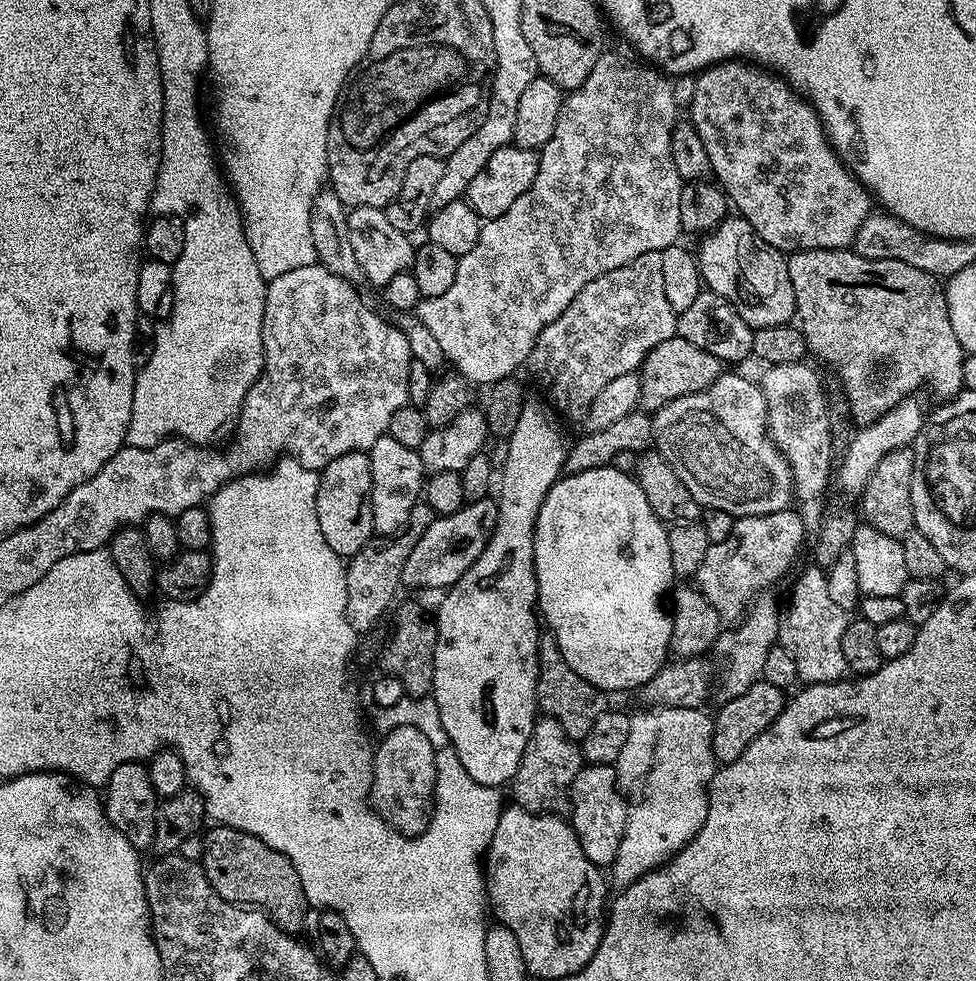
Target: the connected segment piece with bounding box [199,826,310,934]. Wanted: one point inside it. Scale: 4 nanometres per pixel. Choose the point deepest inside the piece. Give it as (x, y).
(241, 868)

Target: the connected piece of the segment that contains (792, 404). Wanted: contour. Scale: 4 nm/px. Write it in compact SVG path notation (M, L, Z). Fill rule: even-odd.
M801 362L799 364L774 364L763 369L764 377L758 380L762 394L766 400L766 410L768 411L768 436L776 444L776 449L781 452L786 458L786 462L790 466L792 471L792 487L794 489L795 495L800 496L804 500L812 500L815 496L820 496L824 492L824 487L827 486L828 480L830 484L830 479L834 474L834 458L832 462L832 420L828 417L828 404L824 401L824 388L820 385L820 380L816 377L816 372L812 368L807 368L807 363Z

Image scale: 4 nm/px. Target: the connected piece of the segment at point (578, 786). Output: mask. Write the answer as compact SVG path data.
M585 763L581 767L570 793L570 823L586 858L590 858L590 862L594 862L601 870L611 869L614 858L618 858L618 846L622 846L629 807L616 782L613 765Z

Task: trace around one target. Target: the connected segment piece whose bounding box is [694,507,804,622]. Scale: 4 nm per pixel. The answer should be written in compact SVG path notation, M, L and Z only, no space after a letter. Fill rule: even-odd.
M787 507L774 514L733 519L730 538L708 545L706 558L702 558L702 566L698 566L694 580L706 602L718 610L721 621L739 621L753 597L768 590L795 562L804 544L804 520L792 511Z

